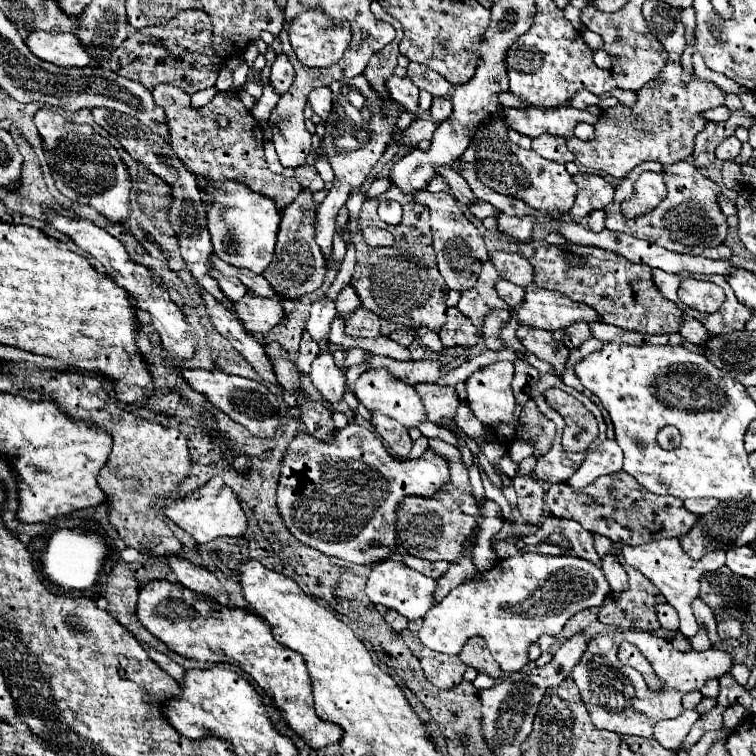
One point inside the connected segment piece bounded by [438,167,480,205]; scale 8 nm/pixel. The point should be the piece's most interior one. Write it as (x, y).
(459, 188)

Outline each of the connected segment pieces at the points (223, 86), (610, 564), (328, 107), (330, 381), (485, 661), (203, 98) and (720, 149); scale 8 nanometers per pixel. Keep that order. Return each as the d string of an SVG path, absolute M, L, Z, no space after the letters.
M222 67L220 75L218 75L216 89L218 89L220 93L222 93L222 91L228 91L228 89L232 89L232 73L230 73L226 67Z
M604 555L602 557L602 569L606 575L606 581L610 583L612 591L626 591L628 589L628 575L616 555Z
M330 87L314 89L308 95L308 101L310 101L314 113L318 113L322 117L322 121L328 121L328 115L332 111L332 91L330 91Z
M328 345L322 347L322 351L316 355L312 369L310 369L310 379L318 387L318 391L324 395L328 403L336 403L342 399L346 387L344 387L344 375L338 371L332 359L332 351Z
M480 637L468 639L468 643L460 651L460 659L468 667L476 667L478 671L492 675L494 679L498 679L502 675L500 665L496 663L496 659L492 659L492 655L488 655L488 647L484 647L484 639L480 639Z
M211 87L191 95L191 103L193 107L202 107L208 104L217 94L215 87Z
M730 135L728 139L724 139L718 147L716 147L716 157L718 159L736 159L738 157L738 153L740 153L740 141L734 137L734 135Z

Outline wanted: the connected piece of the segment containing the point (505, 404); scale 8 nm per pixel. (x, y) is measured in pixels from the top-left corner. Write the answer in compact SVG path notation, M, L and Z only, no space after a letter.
M510 361L492 363L468 377L466 401L486 429L494 429L496 425L514 419L512 379L514 365Z

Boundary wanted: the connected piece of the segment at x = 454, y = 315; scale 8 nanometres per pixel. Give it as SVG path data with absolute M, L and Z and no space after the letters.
M456 307L448 309L448 321L438 331L438 335L444 347L452 347L452 345L472 347L474 343L480 341L480 333L472 327L472 323Z

